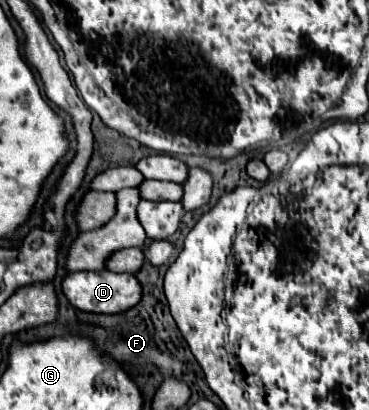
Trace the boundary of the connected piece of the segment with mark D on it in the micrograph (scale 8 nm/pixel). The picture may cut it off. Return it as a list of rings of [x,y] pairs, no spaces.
[[[108,269],[102,271],[78,271],[70,273],[62,281],[62,291],[70,299],[70,303],[82,311],[92,313],[122,313],[134,307],[142,299],[142,285],[130,273],[114,273]]]

